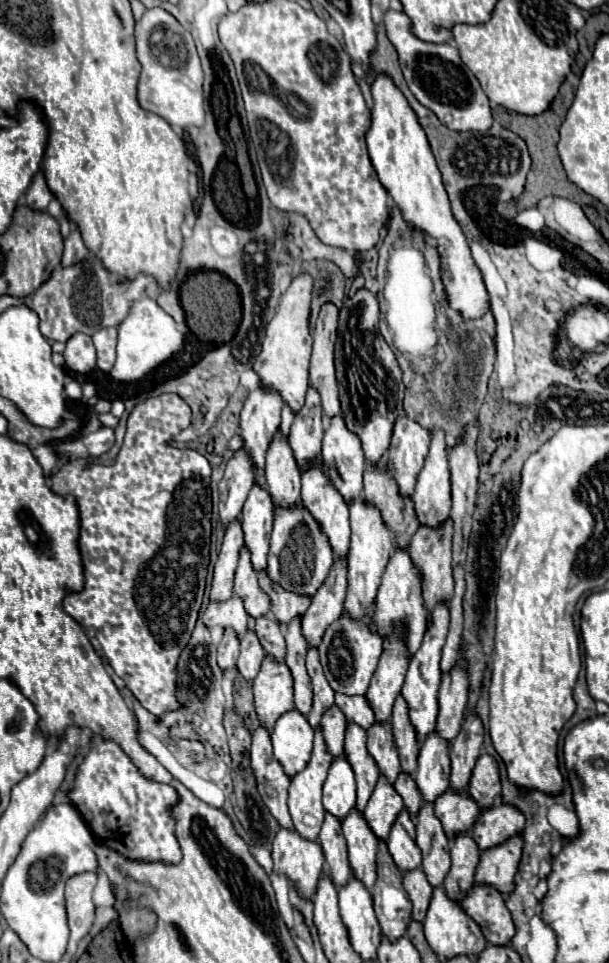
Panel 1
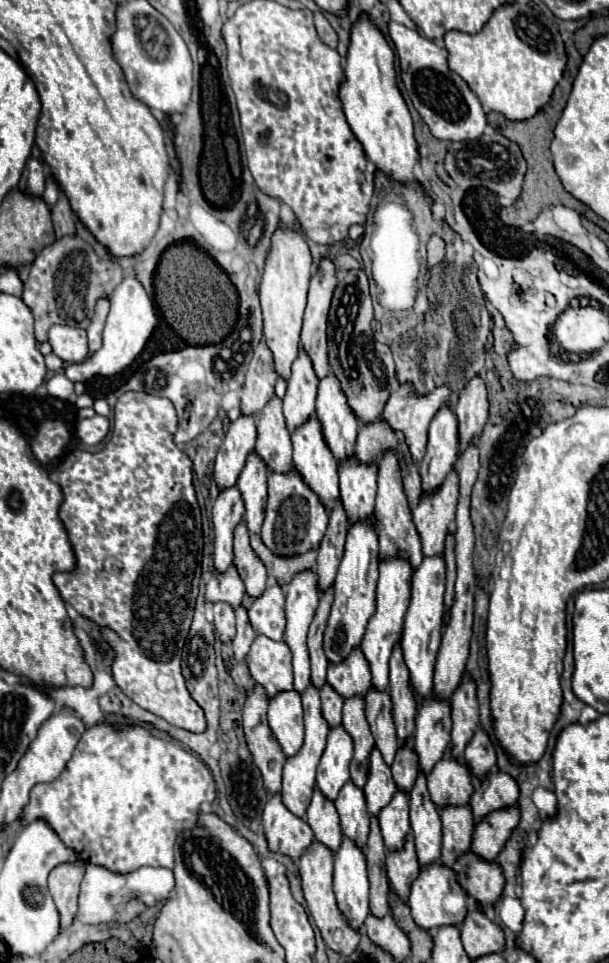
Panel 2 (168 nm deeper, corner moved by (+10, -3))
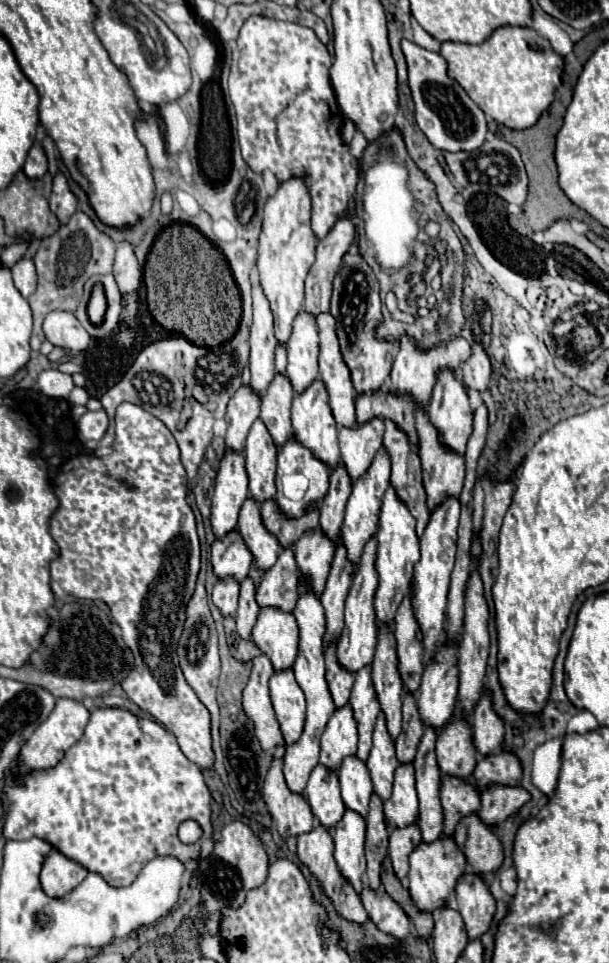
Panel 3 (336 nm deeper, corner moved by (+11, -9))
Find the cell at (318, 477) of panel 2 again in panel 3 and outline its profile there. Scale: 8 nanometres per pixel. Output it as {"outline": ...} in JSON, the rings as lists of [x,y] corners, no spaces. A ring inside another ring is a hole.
{"outline":[[[315,378],[301,394],[295,394],[293,408],[291,408],[291,420],[293,420],[293,432],[299,442],[303,442],[317,458],[323,458],[329,466],[335,466],[339,462],[339,442],[337,442],[337,424],[329,406],[329,394],[325,390],[325,384],[321,378]]]}

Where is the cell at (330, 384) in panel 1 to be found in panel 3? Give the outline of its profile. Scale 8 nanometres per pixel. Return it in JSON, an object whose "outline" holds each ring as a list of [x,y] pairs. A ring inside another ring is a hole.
{"outline":[[[345,210],[345,216],[335,222],[325,238],[317,242],[317,258],[305,280],[305,310],[311,314],[319,314],[329,310],[331,300],[331,284],[333,276],[341,266],[343,254],[349,250],[349,244],[355,236],[353,212]]]}

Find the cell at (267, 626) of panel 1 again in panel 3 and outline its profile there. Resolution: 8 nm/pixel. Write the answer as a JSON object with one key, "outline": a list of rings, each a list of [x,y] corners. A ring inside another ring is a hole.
{"outline":[[[283,548],[277,562],[265,570],[263,580],[257,588],[259,606],[279,606],[281,610],[293,612],[299,598],[299,570],[291,548]]]}

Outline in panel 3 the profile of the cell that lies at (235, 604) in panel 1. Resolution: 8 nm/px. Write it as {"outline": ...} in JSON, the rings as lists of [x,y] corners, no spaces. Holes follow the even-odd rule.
{"outline":[[[231,530],[211,544],[211,564],[219,578],[223,578],[223,574],[235,574],[235,578],[241,582],[249,574],[251,562],[253,554],[239,530]]]}

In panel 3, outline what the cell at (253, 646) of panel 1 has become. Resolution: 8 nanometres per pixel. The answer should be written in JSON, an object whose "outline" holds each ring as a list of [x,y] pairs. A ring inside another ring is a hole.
{"outline":[[[247,576],[241,582],[239,608],[237,608],[237,632],[241,638],[251,638],[251,630],[255,626],[255,618],[259,614],[259,604],[255,600],[255,584]]]}

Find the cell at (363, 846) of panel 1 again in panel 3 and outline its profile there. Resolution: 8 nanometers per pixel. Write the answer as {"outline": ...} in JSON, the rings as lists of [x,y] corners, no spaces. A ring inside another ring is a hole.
{"outline":[[[357,754],[345,756],[339,766],[339,782],[345,806],[351,810],[359,810],[359,814],[367,816],[369,798],[373,794],[373,782],[367,762],[357,758]]]}

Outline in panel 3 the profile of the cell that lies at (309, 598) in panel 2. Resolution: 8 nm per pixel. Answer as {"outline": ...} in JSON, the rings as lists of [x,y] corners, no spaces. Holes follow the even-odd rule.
{"outline":[[[321,528],[305,530],[303,536],[293,544],[299,572],[301,576],[307,574],[311,578],[311,588],[315,590],[315,594],[321,594],[325,586],[331,560],[339,544],[341,544],[341,538],[331,540]]]}

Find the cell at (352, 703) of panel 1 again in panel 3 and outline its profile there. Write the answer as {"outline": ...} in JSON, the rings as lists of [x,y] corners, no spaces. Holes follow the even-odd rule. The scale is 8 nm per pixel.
{"outline":[[[371,536],[369,542],[363,548],[361,560],[357,564],[357,570],[353,574],[353,584],[349,590],[349,596],[345,600],[345,628],[339,640],[339,664],[347,666],[347,670],[361,670],[363,666],[371,664],[371,658],[375,654],[377,646],[377,616],[375,616],[375,586],[377,586],[377,570],[375,570],[375,558],[377,558],[377,536]]]}

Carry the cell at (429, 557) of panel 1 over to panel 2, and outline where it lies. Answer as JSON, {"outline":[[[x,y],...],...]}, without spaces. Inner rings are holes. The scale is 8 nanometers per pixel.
{"outline":[[[456,470],[446,476],[444,484],[434,494],[422,494],[420,504],[412,512],[412,520],[420,534],[424,556],[440,556],[444,552],[444,538],[448,532],[448,524],[454,522],[456,500]]]}

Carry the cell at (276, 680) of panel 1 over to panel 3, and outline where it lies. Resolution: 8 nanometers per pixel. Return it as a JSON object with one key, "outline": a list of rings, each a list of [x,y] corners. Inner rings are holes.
{"outline":[[[263,606],[253,626],[253,642],[265,652],[275,670],[293,666],[297,654],[299,628],[293,612],[283,612],[277,606]]]}

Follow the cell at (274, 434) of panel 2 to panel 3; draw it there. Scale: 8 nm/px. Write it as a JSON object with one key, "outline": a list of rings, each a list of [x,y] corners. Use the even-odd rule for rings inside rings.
{"outline":[[[275,374],[273,382],[263,394],[261,402],[261,418],[271,432],[277,446],[287,442],[291,436],[291,402],[293,402],[293,386],[285,374]]]}

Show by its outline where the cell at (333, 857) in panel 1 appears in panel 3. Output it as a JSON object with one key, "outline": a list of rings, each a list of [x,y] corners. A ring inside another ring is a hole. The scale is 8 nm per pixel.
{"outline":[[[317,764],[309,776],[305,796],[311,804],[315,818],[323,826],[333,830],[335,822],[339,822],[339,818],[343,816],[343,810],[345,810],[337,774],[333,770],[329,770],[327,766]]]}

